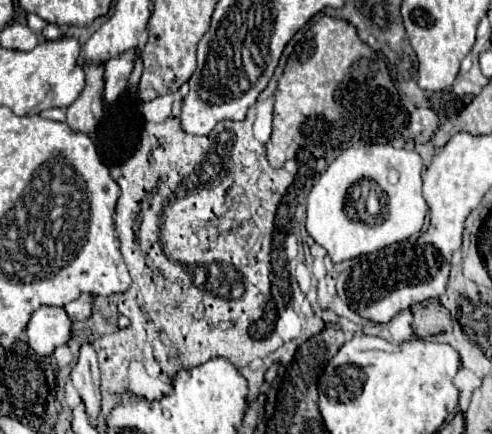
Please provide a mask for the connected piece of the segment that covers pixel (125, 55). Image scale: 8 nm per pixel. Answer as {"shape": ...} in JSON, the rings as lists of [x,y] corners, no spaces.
{"shape":[[[136,48],[122,52],[106,62],[106,74],[104,74],[104,78],[106,78],[104,102],[106,104],[112,104],[120,96],[120,92],[126,88],[128,78],[134,68],[134,60],[136,60]]]}

